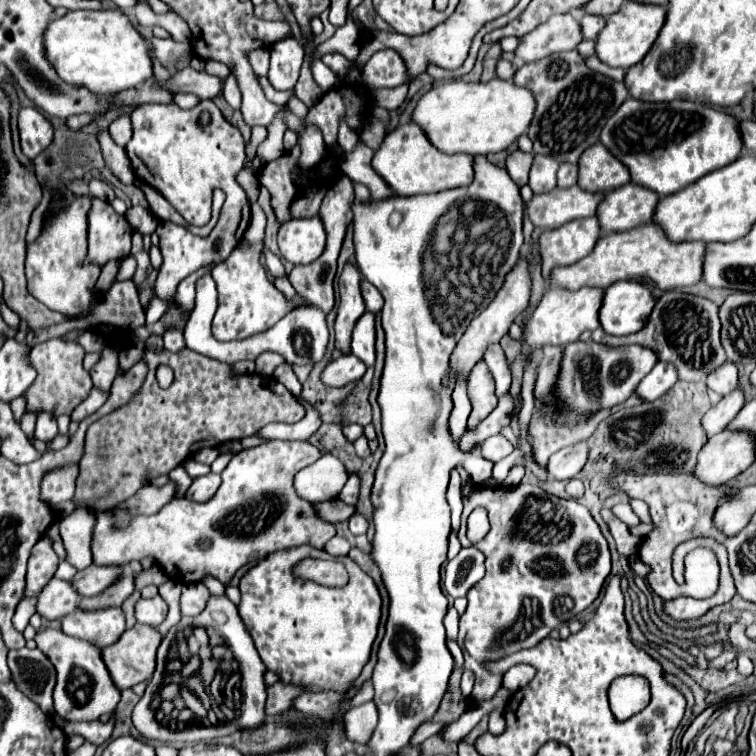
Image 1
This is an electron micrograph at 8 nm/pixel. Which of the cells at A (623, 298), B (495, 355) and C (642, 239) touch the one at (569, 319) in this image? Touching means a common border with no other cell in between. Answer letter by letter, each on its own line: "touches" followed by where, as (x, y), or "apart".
A: touches (600, 307)
B: apart
C: touches (579, 288)

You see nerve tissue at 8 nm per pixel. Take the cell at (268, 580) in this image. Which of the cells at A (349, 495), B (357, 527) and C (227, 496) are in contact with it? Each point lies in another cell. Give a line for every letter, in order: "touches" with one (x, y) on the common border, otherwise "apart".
A: apart
B: apart
C: touches (290, 547)

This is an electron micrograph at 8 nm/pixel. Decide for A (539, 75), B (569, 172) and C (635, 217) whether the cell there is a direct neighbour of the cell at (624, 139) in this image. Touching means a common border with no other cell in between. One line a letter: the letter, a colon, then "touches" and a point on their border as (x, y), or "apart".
A: touches (610, 117)
B: apart
C: touches (653, 190)

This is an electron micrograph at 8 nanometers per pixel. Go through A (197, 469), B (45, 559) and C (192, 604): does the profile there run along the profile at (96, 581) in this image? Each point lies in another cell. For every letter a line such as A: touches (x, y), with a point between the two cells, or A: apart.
A: apart
B: apart
C: apart

